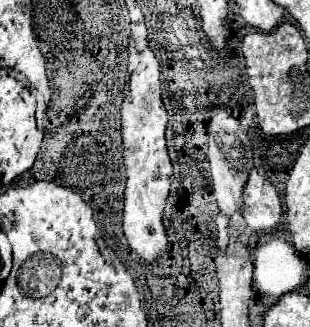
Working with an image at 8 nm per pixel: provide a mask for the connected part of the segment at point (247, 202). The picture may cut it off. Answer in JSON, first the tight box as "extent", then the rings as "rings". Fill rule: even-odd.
{"extent":[243,167,281,231],"rings":[[[253,167],[243,189],[243,219],[255,231],[269,231],[281,219],[281,201],[271,181],[263,179]]]}

